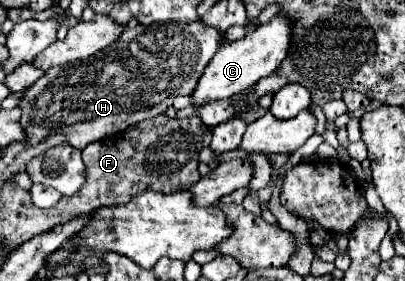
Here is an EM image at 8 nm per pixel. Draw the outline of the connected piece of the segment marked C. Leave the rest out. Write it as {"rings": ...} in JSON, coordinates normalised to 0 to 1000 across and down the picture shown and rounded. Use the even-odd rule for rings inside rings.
{"rings":[[[679,57],[659,85],[640,93],[630,114],[610,114],[600,142],[585,142],[565,164],[541,171],[541,185],[526,199],[526,214],[511,228],[496,285],[486,292],[481,320],[472,327],[472,370],[477,377],[506,377],[531,356],[556,356],[580,335],[605,327],[620,313],[640,278],[664,270],[679,256],[679,242],[699,221],[709,199],[709,171],[719,157],[719,93],[714,64]]]}

